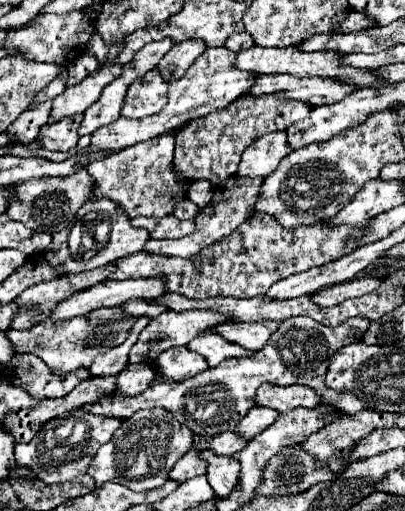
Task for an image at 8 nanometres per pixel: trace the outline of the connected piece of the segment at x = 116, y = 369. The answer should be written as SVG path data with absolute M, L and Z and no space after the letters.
M143 316L143 318L139 318L139 320L133 324L129 338L127 338L121 346L111 348L111 350L107 350L105 354L101 354L101 356L95 358L93 366L89 368L89 374L91 374L91 376L109 376L109 374L119 374L119 372L127 366L129 350L131 350L131 346L137 342L137 336L139 336L139 332L141 332L145 326L147 326L147 324L145 324L145 316Z

